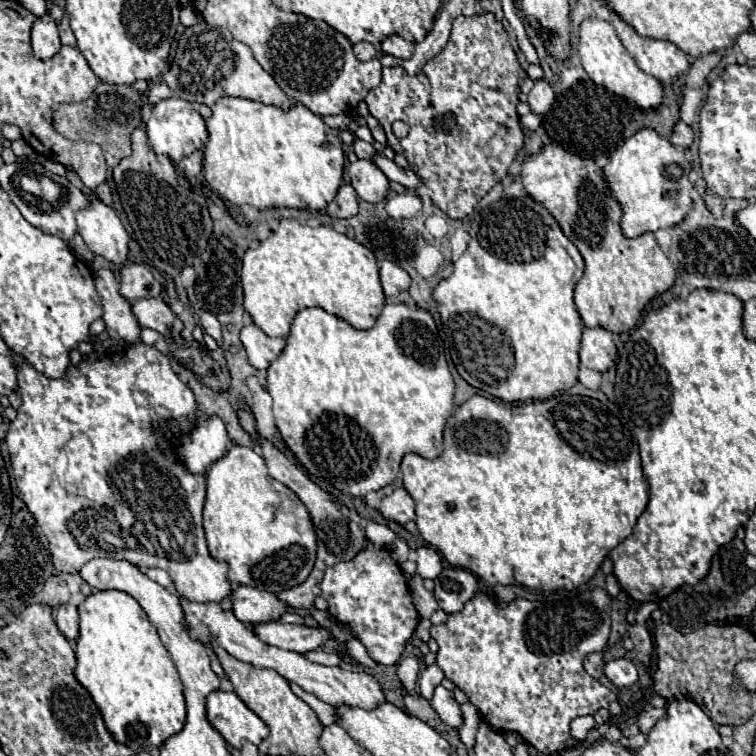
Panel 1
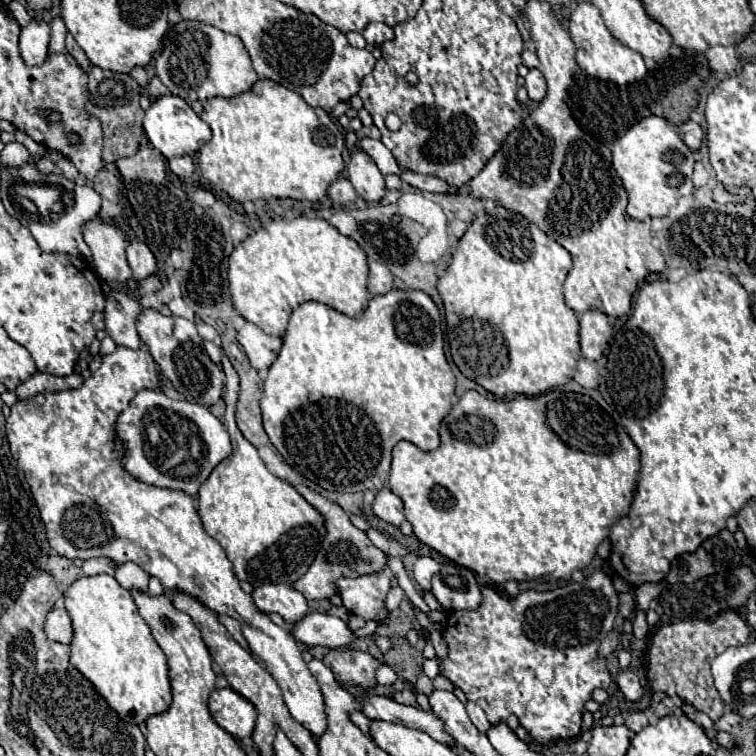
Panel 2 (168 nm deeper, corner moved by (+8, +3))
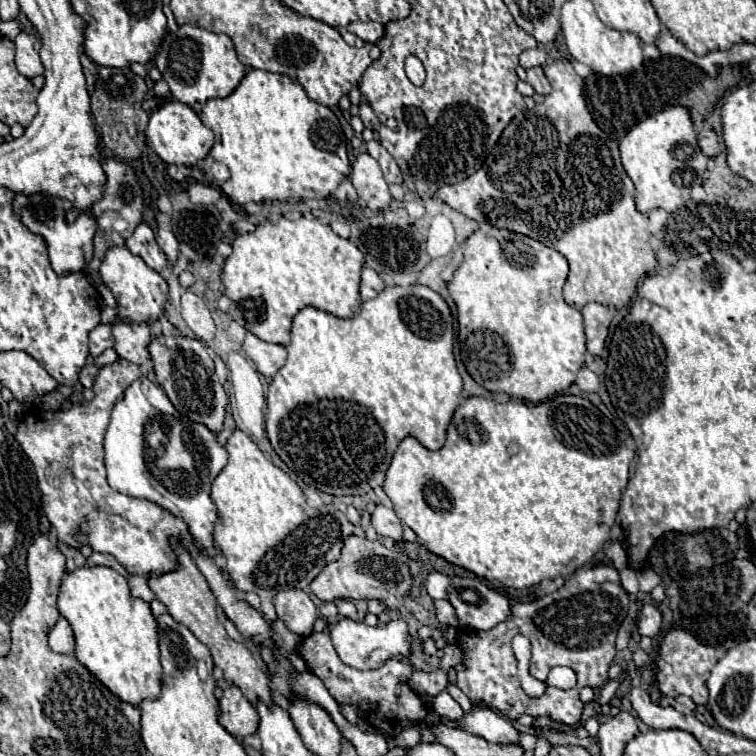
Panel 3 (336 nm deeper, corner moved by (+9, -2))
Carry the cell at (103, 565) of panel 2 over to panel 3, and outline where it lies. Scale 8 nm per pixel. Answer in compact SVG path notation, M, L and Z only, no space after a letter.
M92 552L90 558L88 558L88 566L108 566L108 568L116 570L118 574L128 576L128 572L124 570L124 566L120 566L120 564L116 562L116 558L112 558L110 554L98 554L98 552Z

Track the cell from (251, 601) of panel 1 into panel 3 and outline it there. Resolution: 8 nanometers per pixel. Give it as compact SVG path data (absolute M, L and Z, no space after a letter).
M292 588L278 592L274 596L274 608L278 618L286 624L288 630L308 636L312 634L312 626L316 622L316 606L304 590Z

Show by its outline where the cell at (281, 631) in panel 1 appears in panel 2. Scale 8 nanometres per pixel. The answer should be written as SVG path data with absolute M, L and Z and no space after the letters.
M311 613L295 625L295 639L305 645L323 645L327 649L347 647L355 641L353 631L347 627L347 621L327 615L327 613Z

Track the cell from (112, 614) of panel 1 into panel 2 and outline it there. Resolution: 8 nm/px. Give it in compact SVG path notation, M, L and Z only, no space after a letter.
M83 575L73 581L65 591L65 609L75 629L71 663L125 721L143 725L149 715L169 709L171 685L165 653L139 615L131 593L123 589L113 575Z

